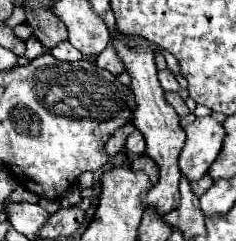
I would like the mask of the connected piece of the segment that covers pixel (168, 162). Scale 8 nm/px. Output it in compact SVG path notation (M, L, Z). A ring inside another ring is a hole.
M112 37L112 45L116 47L116 53L120 55L120 61L126 67L126 73L130 73L130 77L132 77L130 87L132 87L132 93L136 99L136 111L132 111L132 123L146 139L146 155L152 157L160 167L158 183L148 189L148 195L144 195L144 209L154 209L160 217L164 217L164 213L176 209L176 203L180 203L178 155L184 147L186 133L180 127L180 117L168 105L168 101L164 97L164 89L160 87L160 81L156 77L158 69L154 65L154 51L148 45L130 47L124 39L118 39L118 37Z

